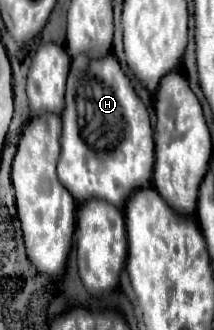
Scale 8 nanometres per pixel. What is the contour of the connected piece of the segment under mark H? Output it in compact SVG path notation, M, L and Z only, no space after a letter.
M79 54L79 58L71 60L71 74L67 78L67 94L61 122L61 158L57 164L57 176L77 202L99 198L117 208L123 208L133 190L151 184L155 144L149 112L137 96L115 54L105 54L103 58L87 58L87 54Z

